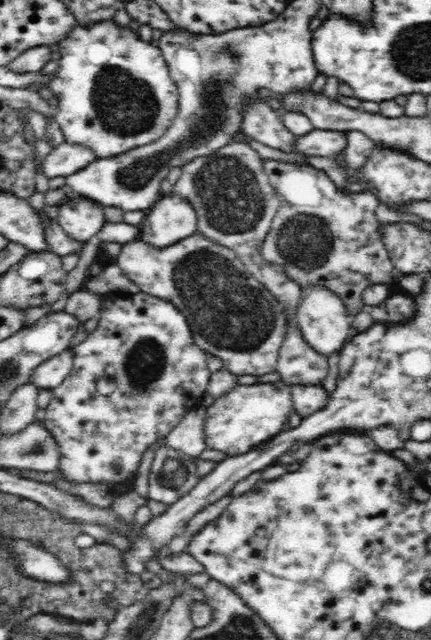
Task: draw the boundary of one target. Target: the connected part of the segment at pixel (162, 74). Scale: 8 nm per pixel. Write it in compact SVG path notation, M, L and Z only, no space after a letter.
M113 18L106 19L106 21L94 21L89 25L82 25L80 21L74 21L74 27L68 31L68 35L64 37L63 41L58 41L58 55L62 55L58 61L58 69L52 75L51 81L48 85L45 85L48 90L58 100L58 112L54 115L54 119L62 130L64 143L69 145L80 145L90 149L97 159L118 157L122 153L128 153L128 151L136 148L140 148L154 141L157 141L164 135L164 132L170 128L174 117L177 115L178 108L178 91L177 85L173 82L173 79L169 73L169 67L167 66L166 60L164 59L161 49L157 46L156 42L144 41L138 33L133 31L131 28L122 27L118 25Z

